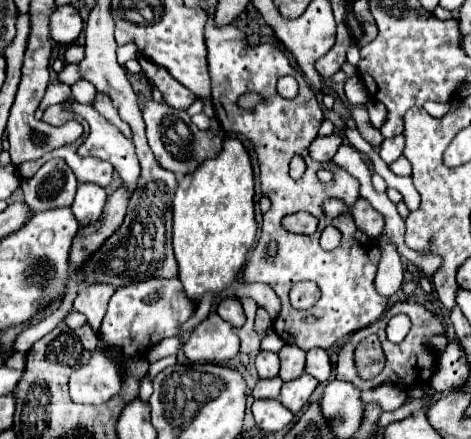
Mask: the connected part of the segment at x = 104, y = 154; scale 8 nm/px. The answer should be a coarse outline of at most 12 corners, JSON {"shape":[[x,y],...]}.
{"shape":[[64,100],[68,112],[90,124],[80,156],[114,164],[134,192],[140,164],[132,144],[92,106]]}

